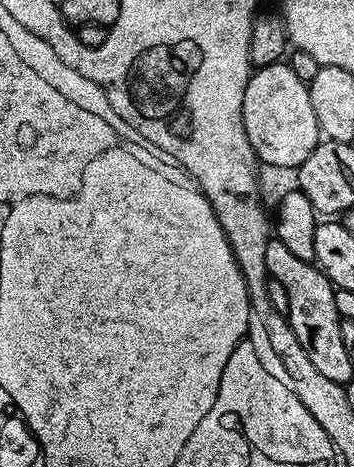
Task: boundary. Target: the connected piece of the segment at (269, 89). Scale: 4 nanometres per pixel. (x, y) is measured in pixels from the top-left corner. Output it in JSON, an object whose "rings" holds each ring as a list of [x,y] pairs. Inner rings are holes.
{"rings":[[[288,63],[267,65],[261,69],[256,69],[255,72],[249,76],[246,87],[244,88],[244,94],[242,95],[242,123],[246,127],[246,135],[250,139],[250,147],[256,153],[257,158],[259,158],[263,164],[265,161],[266,164],[273,165],[276,169],[289,169],[289,171],[295,170],[306,159],[306,155],[310,155],[310,151],[314,151],[314,147],[319,145],[322,140],[320,128],[314,119],[314,107],[310,107],[310,95],[308,94],[307,84],[302,79],[298,79],[298,75],[294,75],[292,66]]]}

